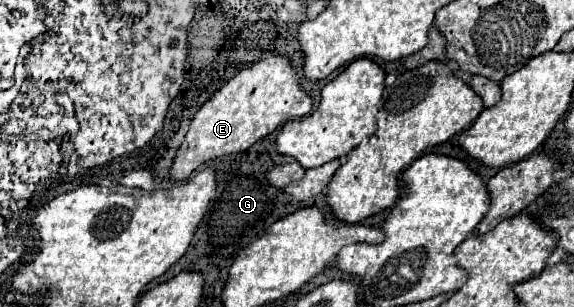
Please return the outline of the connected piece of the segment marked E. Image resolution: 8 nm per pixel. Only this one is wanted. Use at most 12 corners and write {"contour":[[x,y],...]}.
{"contour":[[291,59],[241,69],[193,117],[171,167],[241,153],[313,99]]}

